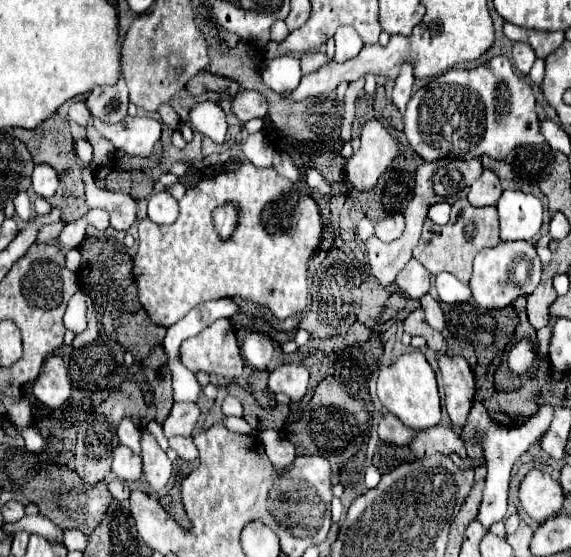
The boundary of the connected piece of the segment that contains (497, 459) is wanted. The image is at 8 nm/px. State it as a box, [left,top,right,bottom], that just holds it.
[463,400,553,528]

